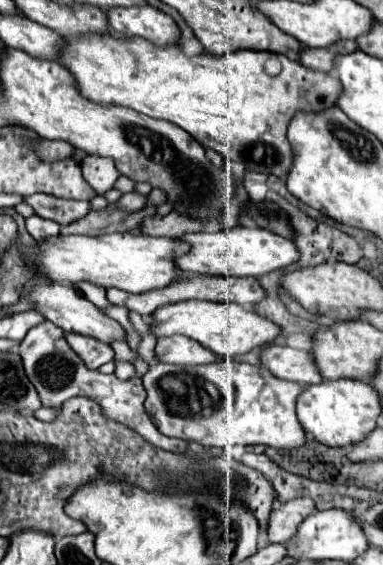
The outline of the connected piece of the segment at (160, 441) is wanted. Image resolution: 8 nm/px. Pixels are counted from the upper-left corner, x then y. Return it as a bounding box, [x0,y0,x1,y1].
[20,321,190,453]

